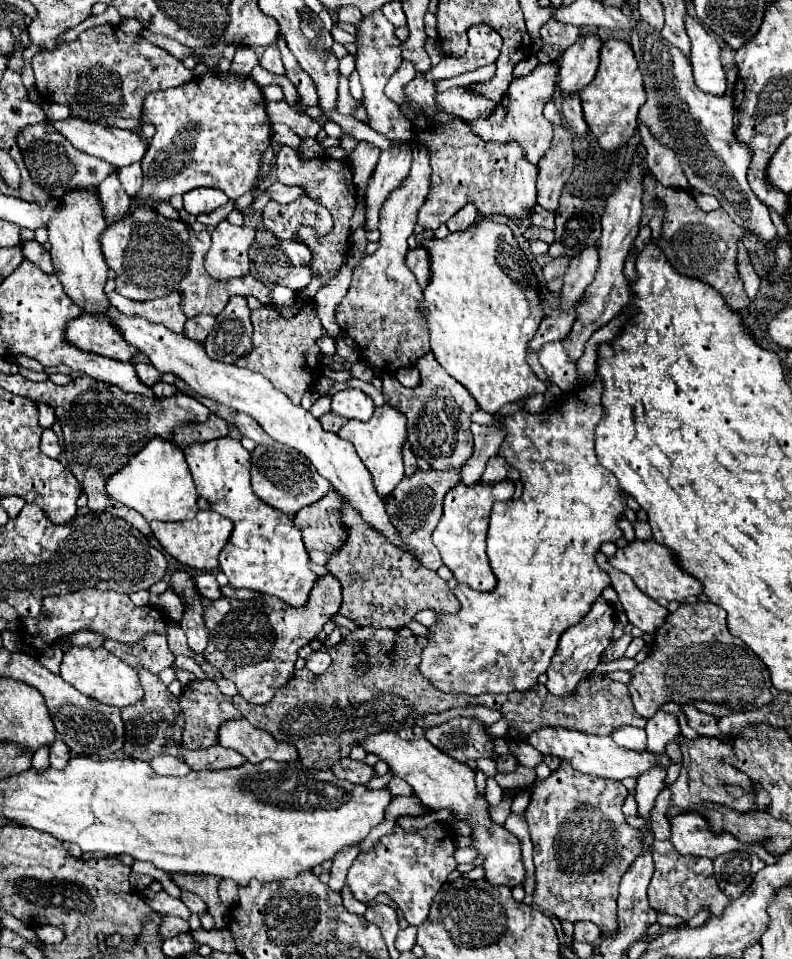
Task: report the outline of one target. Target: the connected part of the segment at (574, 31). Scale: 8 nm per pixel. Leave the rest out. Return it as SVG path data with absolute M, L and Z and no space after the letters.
M548 20L542 30L542 52L546 52L554 62L562 56L562 52L572 46L576 42L576 38L580 36L580 28L570 26L570 24L560 24L556 20Z

